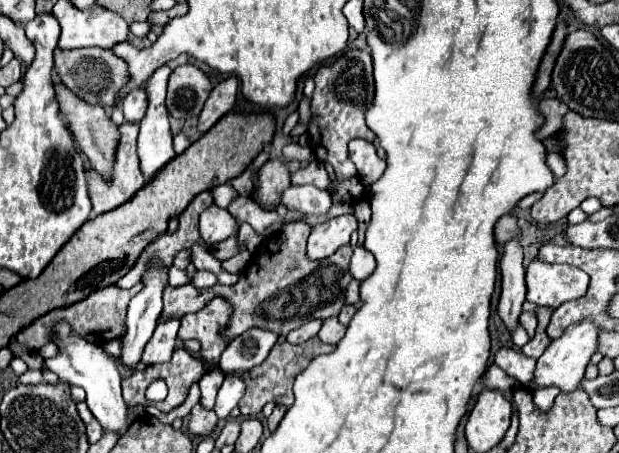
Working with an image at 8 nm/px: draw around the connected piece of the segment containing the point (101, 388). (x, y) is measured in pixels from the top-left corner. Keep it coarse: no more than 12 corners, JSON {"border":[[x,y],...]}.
{"border":[[56,325],[44,365],[86,391],[102,429],[124,437],[128,405],[102,347]]}

